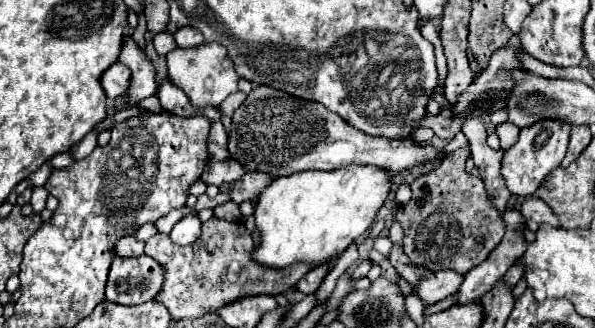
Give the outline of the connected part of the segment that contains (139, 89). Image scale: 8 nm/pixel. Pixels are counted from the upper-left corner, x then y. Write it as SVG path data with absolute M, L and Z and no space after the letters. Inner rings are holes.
M124 36L124 44L122 44L118 60L128 64L128 68L132 70L132 78L130 78L128 94L122 96L122 98L116 98L114 108L116 110L136 108L140 100L156 94L156 88L158 88L158 84L156 84L156 68L146 58L146 54L136 48L136 44L134 44L134 40L130 36Z

